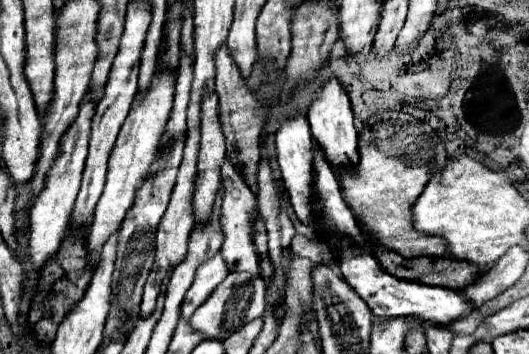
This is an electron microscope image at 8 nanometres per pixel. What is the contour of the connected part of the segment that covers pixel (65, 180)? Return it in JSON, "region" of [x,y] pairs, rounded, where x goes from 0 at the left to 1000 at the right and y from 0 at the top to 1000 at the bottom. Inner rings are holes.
{"region":[[[157,274],[149,325],[142,331],[142,347],[134,347],[134,359],[127,364],[127,381],[119,387],[119,415],[112,421],[112,449],[108,449],[104,472],[96,472],[96,494],[89,494],[85,534],[78,540],[74,562],[66,562],[66,579],[59,585],[55,726],[70,754],[78,754],[96,720],[104,720],[112,709],[112,692],[123,669],[123,647],[127,647],[130,613],[138,602],[138,573],[142,573],[149,528],[153,528],[153,494],[161,477],[164,427],[168,427],[176,325],[180,325],[180,302],[172,302],[172,291],[164,291],[164,274]]]}

